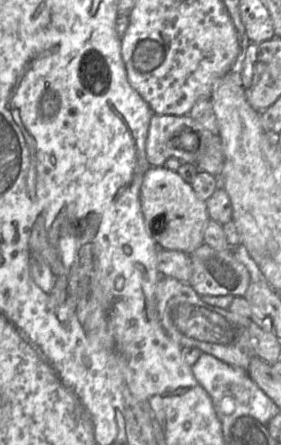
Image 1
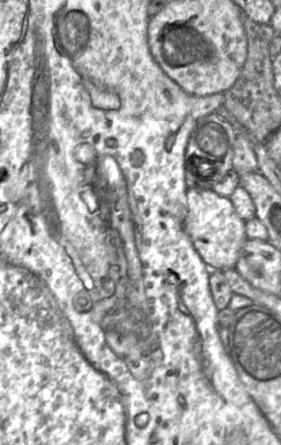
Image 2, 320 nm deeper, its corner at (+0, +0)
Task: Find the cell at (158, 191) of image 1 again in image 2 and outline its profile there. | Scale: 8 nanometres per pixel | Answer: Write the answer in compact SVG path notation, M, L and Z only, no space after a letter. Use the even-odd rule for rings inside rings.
M187 189L186 202L187 213L184 229L202 260L213 271L233 269L247 238L245 232L246 221L238 216L230 198L216 194L212 189Z

